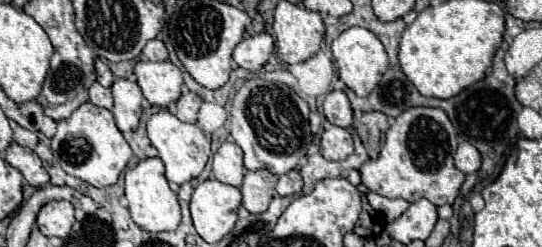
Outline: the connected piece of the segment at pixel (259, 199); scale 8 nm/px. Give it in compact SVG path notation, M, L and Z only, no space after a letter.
M267 169L247 171L245 179L239 187L243 193L243 207L249 213L267 211L267 207L273 199L273 193L275 193L275 183L277 183L277 175L269 173Z

